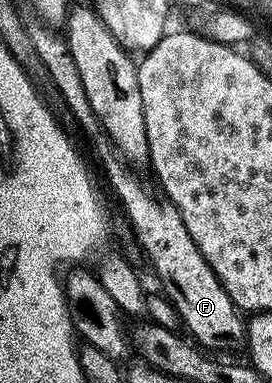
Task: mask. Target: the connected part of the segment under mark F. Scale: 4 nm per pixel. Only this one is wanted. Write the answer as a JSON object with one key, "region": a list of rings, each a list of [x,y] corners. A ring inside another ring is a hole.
{"region":[[[29,19],[26,24],[28,33],[30,34],[30,42],[34,42],[34,50],[40,59],[40,67],[52,79],[52,84],[56,87],[58,95],[64,99],[64,104],[68,107],[70,115],[76,119],[76,124],[88,136],[96,136],[92,140],[92,144],[96,147],[96,156],[100,159],[104,166],[104,174],[108,178],[109,184],[112,186],[113,192],[120,199],[120,204],[124,207],[124,212],[128,215],[128,220],[132,223],[132,232],[136,235],[136,240],[140,243],[142,251],[148,255],[148,260],[152,263],[152,268],[156,271],[156,276],[160,279],[163,295],[174,306],[174,310],[180,315],[180,323],[186,329],[187,335],[199,347],[207,350],[212,354],[224,354],[220,352],[236,352],[245,347],[246,344],[246,320],[239,308],[230,298],[230,294],[224,289],[224,283],[218,278],[218,274],[214,274],[214,270],[210,266],[210,262],[206,262],[206,258],[202,258],[202,250],[198,250],[198,246],[194,246],[194,238],[190,238],[190,230],[186,230],[186,222],[182,222],[182,214],[174,205],[169,204],[167,199],[161,198],[155,191],[144,185],[144,180],[139,176],[137,169],[129,164],[127,160],[121,156],[120,151],[114,146],[114,142],[109,136],[104,135],[104,127],[98,118],[98,114],[94,114],[93,107],[90,106],[90,98],[86,98],[86,86],[82,86],[82,74],[78,74],[78,66],[74,66],[74,58],[72,51],[68,45],[65,33],[57,30],[53,25],[39,19]]]}

